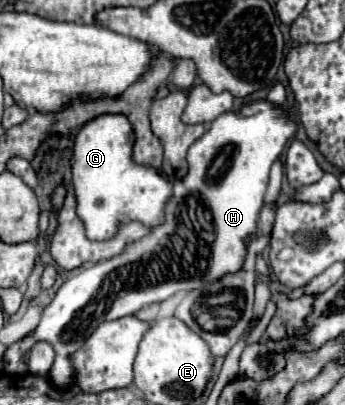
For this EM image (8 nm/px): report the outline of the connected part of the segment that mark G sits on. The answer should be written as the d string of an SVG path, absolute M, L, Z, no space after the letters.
M104 115L104 117L96 117L96 121L90 121L88 125L84 125L84 127L78 131L76 139L74 139L72 187L74 187L74 193L76 193L76 213L78 213L78 217L82 219L84 227L86 227L86 237L92 239L92 241L106 241L106 239L112 239L112 237L116 235L118 227L120 227L122 223L126 223L126 221L140 221L142 225L146 225L146 227L150 227L150 229L156 227L156 225L160 225L160 223L164 221L164 207L166 207L166 203L168 203L168 199L170 199L170 195L172 195L172 181L168 181L166 175L160 175L160 171L154 169L154 167L144 167L144 169L140 169L140 165L132 159L132 145L134 145L132 125L130 125L130 121L128 121L124 115Z

